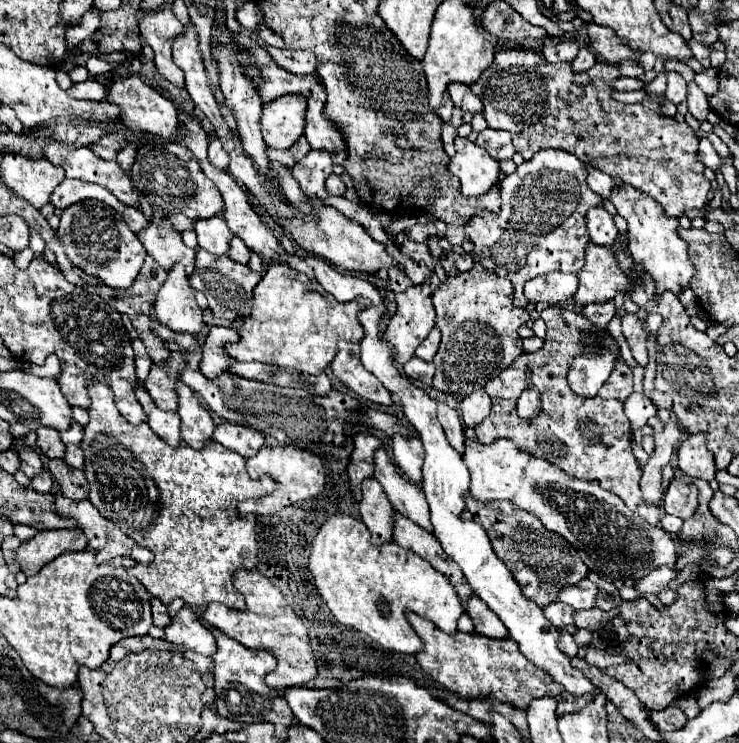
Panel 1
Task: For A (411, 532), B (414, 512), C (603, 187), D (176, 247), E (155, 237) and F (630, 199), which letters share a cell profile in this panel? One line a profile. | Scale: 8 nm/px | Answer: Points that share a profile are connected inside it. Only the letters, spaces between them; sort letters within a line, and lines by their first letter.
A
B
C
D E
F

